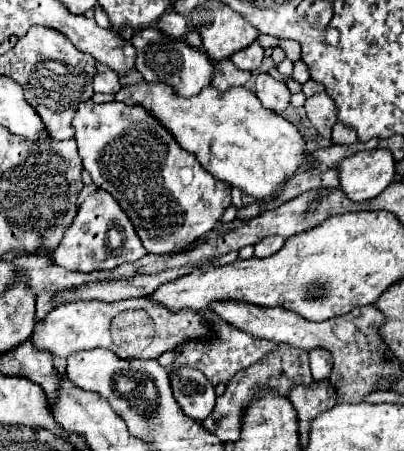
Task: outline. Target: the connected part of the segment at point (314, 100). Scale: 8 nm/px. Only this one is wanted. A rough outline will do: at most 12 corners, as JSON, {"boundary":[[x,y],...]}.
{"boundary":[[327,93],[305,101],[309,121],[323,137],[331,137],[337,109]]}

